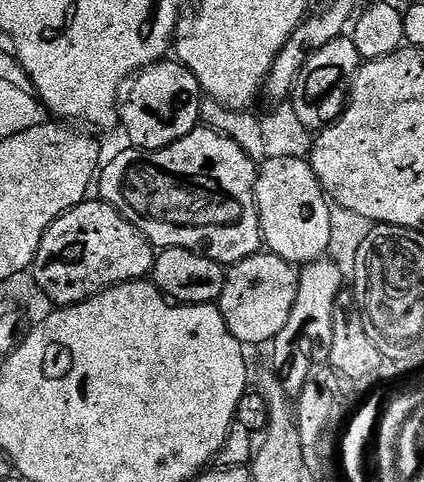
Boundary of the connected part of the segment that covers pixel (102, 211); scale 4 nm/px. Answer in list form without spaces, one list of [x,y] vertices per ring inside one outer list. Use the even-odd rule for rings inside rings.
[[[86,200],[59,216],[53,221],[51,228],[47,228],[37,249],[31,273],[39,288],[54,304],[58,307],[74,306],[76,302],[94,298],[110,286],[148,279],[152,275],[154,261],[155,247],[147,240],[147,236],[143,236],[143,232],[139,232],[139,228],[135,228],[135,224],[128,222],[114,206],[109,206],[106,202]]]

